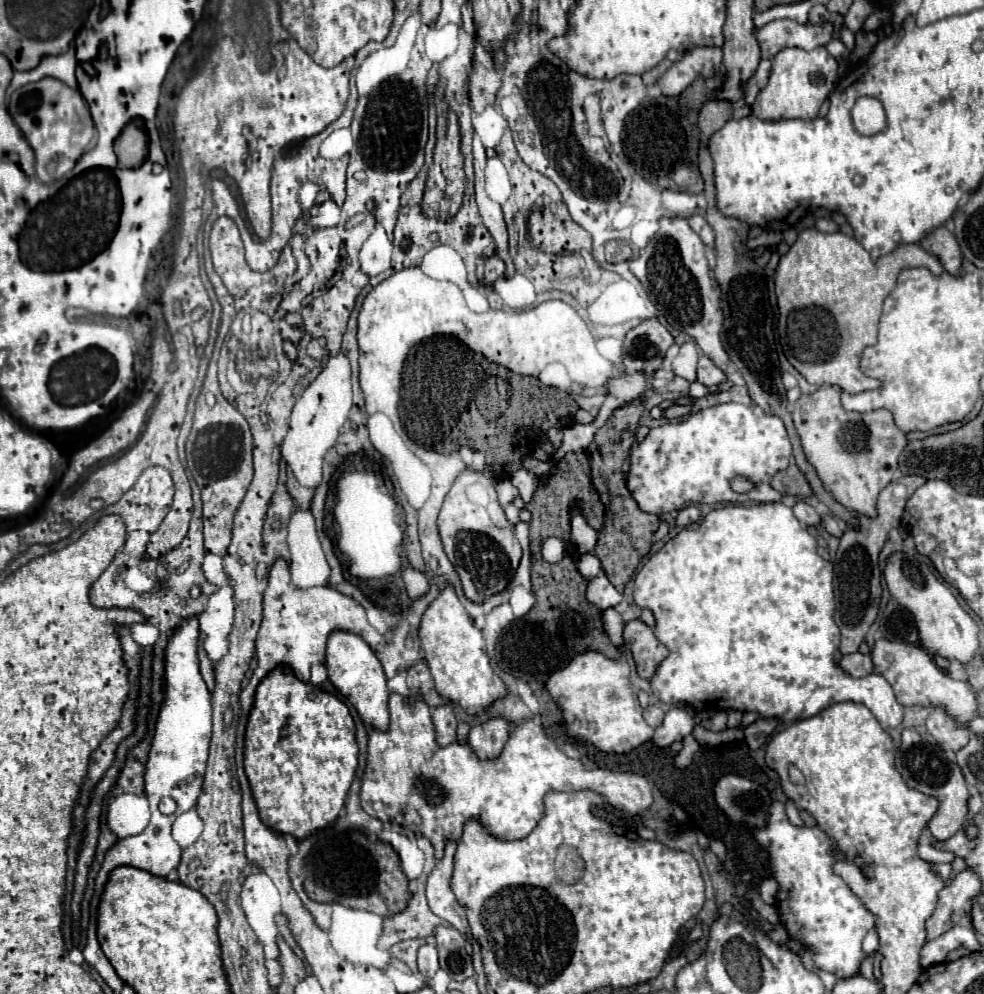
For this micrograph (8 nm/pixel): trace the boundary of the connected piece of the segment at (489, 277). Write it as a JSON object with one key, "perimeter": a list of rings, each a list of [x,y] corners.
{"perimeter":[[[492,254],[484,260],[484,278],[488,284],[494,284],[494,280],[500,276],[504,276],[504,262],[496,254]]]}

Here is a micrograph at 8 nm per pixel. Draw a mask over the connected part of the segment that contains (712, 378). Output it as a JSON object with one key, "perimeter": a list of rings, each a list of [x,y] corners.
{"perimeter":[[[700,356],[700,360],[698,360],[698,382],[702,382],[708,388],[716,388],[724,380],[726,380],[726,374],[720,368],[716,368],[710,358]]]}

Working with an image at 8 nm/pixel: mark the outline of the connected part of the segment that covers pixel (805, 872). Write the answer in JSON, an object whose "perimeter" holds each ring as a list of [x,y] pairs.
{"perimeter":[[[782,802],[770,806],[770,822],[764,830],[756,830],[756,840],[770,854],[770,872],[780,884],[776,910],[788,934],[814,950],[816,966],[820,970],[828,970],[840,978],[856,974],[864,958],[862,940],[866,932],[874,928],[876,916],[834,872],[834,864],[842,854],[834,840],[820,828],[792,826]]]}

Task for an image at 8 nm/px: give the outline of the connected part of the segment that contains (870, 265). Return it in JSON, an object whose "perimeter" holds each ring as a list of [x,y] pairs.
{"perimeter":[[[816,228],[802,230],[798,234],[798,240],[780,258],[780,264],[774,274],[778,312],[780,312],[778,332],[780,332],[780,342],[782,342],[788,362],[810,384],[816,384],[816,386],[836,384],[842,390],[852,392],[852,394],[878,388],[880,382],[876,382],[874,378],[868,378],[860,372],[858,358],[866,346],[876,344],[884,298],[896,286],[898,272],[902,268],[910,268],[910,266],[924,266],[924,268],[932,270],[932,274],[940,274],[944,270],[940,260],[934,254],[926,252],[920,244],[900,244],[890,254],[884,254],[878,260],[872,260],[872,256],[854,238],[850,238],[842,232],[826,234]]]}

